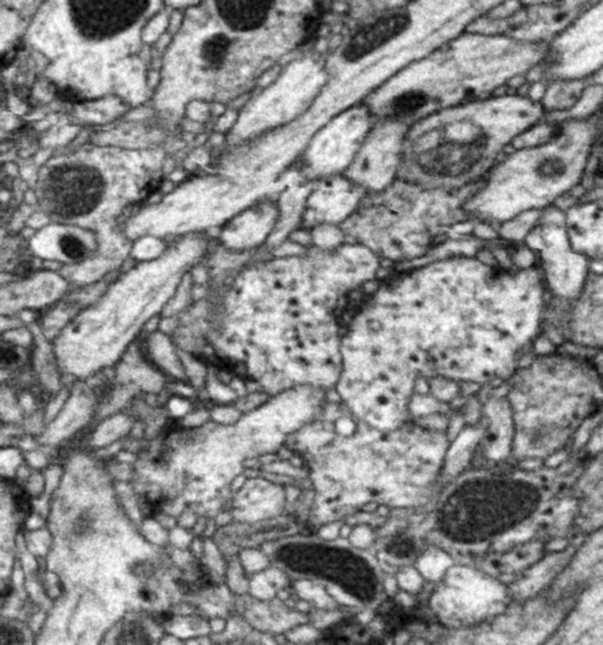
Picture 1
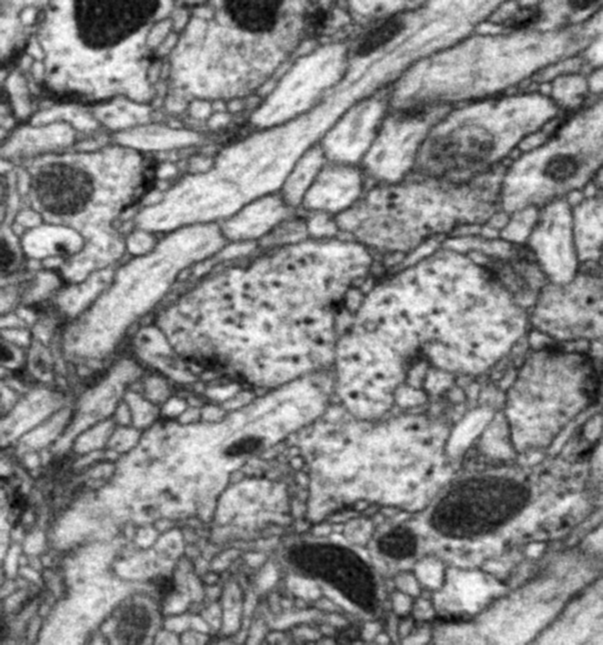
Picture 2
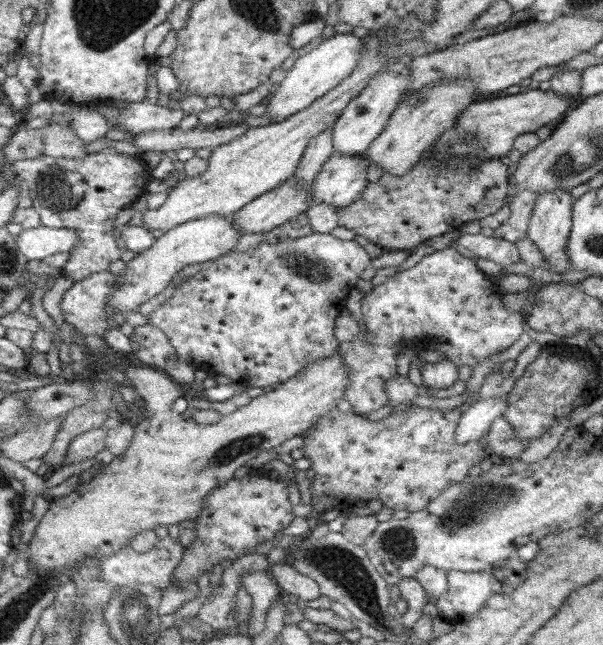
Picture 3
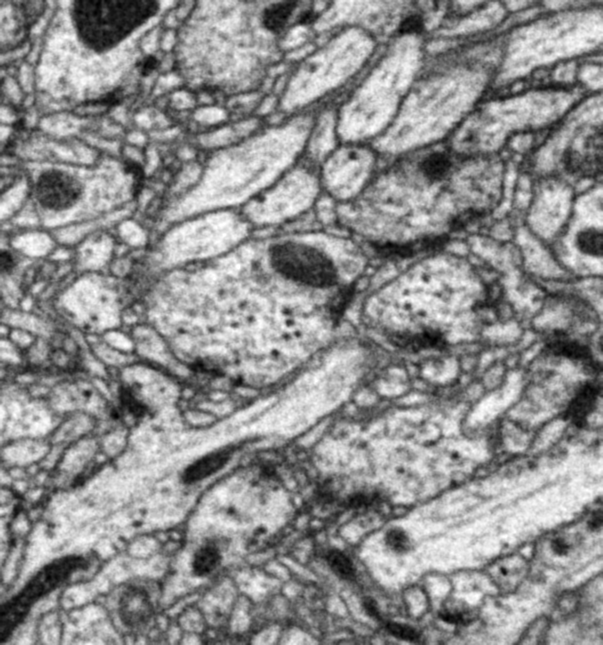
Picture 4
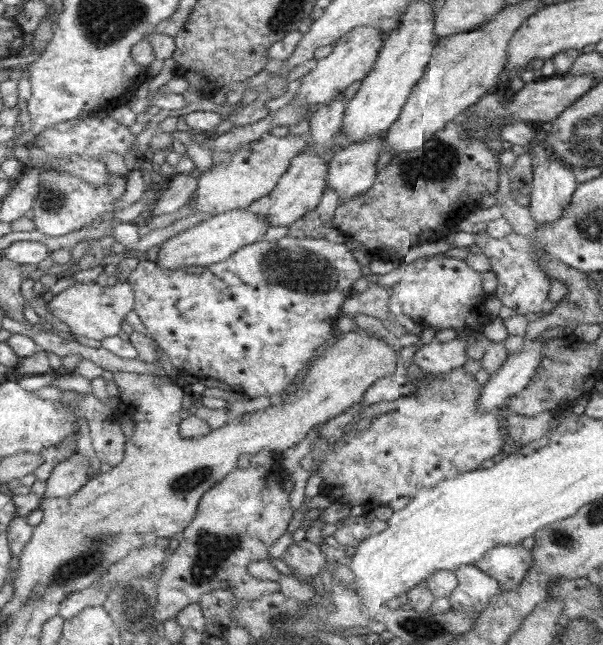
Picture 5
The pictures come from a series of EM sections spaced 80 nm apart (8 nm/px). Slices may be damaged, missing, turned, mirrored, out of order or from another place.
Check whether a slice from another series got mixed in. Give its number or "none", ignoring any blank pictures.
none

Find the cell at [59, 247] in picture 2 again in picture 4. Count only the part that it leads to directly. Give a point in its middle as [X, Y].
[35, 244]

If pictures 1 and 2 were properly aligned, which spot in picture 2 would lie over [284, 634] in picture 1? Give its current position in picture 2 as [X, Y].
[278, 632]

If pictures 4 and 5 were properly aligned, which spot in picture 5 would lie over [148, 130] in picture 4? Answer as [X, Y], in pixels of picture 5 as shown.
[147, 137]

